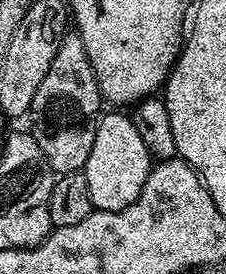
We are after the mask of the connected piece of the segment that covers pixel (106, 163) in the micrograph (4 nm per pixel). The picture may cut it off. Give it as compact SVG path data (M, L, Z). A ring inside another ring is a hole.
M117 109L110 111L113 111L110 115L102 114L96 120L98 123L93 127L95 141L91 145L91 157L87 157L83 172L87 189L91 189L91 201L98 211L127 209L127 205L140 197L151 170L149 150L135 130L132 118L128 114L120 115Z

